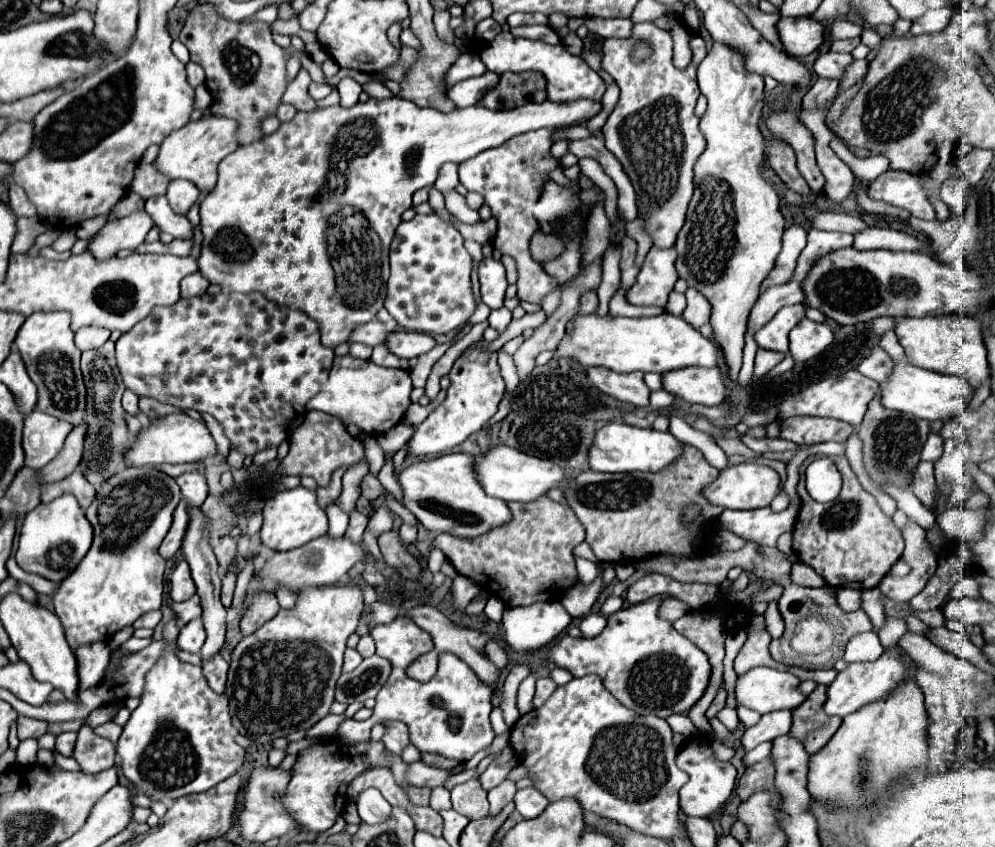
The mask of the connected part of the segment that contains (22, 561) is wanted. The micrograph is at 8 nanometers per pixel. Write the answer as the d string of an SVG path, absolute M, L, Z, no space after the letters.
M61 495L51 503L39 503L33 511L25 515L15 559L19 567L27 573L35 573L51 581L63 581L85 557L91 541L93 527L87 521L85 511L79 507L73 495Z

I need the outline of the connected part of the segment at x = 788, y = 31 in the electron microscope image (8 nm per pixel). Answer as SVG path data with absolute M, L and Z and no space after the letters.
M781 17L777 23L777 33L781 37L783 49L791 57L805 57L817 51L825 41L821 23L817 23L811 17L799 17L799 19Z

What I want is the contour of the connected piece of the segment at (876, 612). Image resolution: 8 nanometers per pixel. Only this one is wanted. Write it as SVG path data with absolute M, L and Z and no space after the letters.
M878 587L867 589L867 591L862 591L861 598L861 608L869 615L873 623L873 630L878 633L879 629L881 629L885 622L882 593Z

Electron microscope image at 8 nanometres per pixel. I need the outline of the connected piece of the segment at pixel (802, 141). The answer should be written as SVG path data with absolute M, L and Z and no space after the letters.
M791 109L775 111L765 119L767 129L789 143L797 155L797 169L801 177L807 181L807 185L819 193L823 189L825 179L821 177L821 171L815 163L815 137L813 133L797 119L797 115Z

